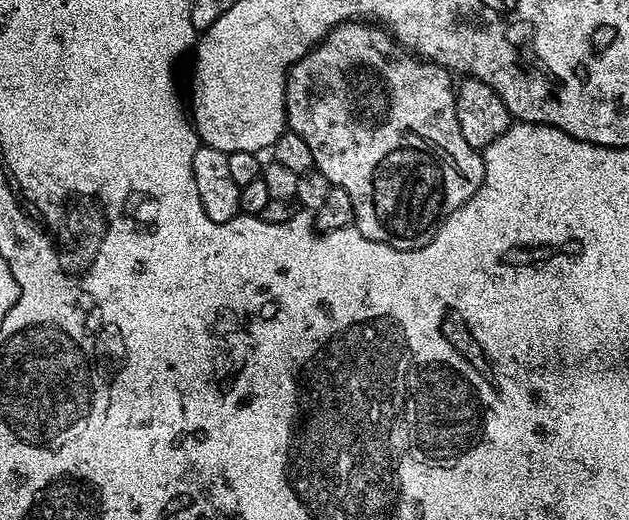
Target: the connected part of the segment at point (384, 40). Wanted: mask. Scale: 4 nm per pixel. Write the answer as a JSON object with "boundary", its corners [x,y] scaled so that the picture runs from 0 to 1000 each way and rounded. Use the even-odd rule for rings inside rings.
{"boundary":[[[579,37],[548,40],[544,48],[534,48],[512,75],[509,87],[502,87],[493,102],[482,106],[482,113],[471,117],[459,133],[459,150],[453,156],[453,231],[458,246],[469,260],[477,260],[488,273],[488,283],[494,283],[498,315],[506,329],[520,337],[523,350],[534,362],[552,367],[552,375],[558,375],[558,390],[564,398],[561,415],[564,438],[583,460],[630,479],[672,475],[688,458],[695,435],[730,398],[736,398],[755,375],[755,367],[762,367],[768,352],[771,306],[760,288],[749,283],[749,275],[742,275],[742,267],[736,267],[736,252],[730,252],[727,183],[723,156],[719,152],[722,154],[715,135],[688,117],[665,113],[617,56]]]}

